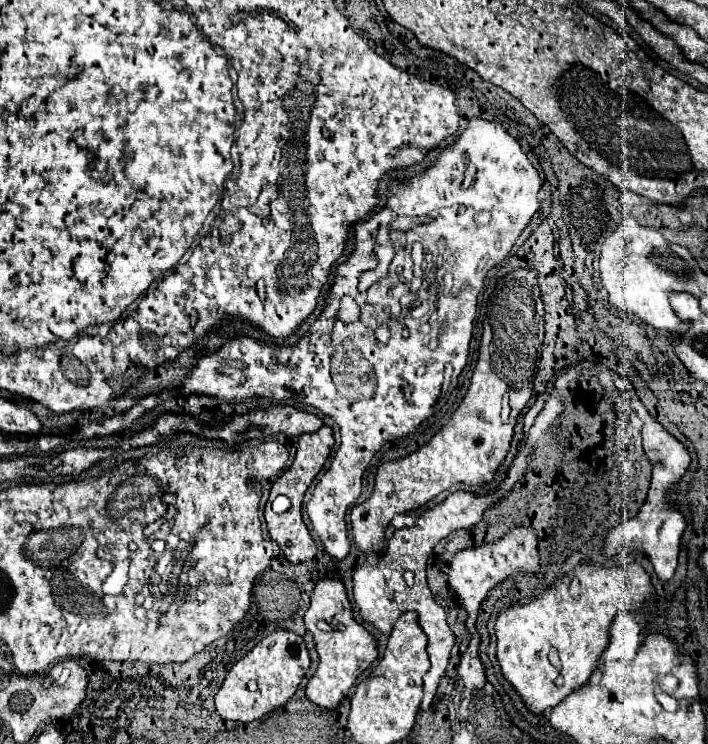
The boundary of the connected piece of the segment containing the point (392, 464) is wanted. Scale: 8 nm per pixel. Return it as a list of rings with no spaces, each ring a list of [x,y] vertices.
[[[484,324],[478,360],[480,364],[474,368],[470,388],[448,424],[416,452],[384,462],[376,472],[376,486],[370,500],[352,508],[352,536],[364,552],[380,552],[384,548],[386,528],[394,514],[410,512],[456,484],[484,484],[494,478],[496,468],[510,448],[516,418],[532,396],[534,380],[528,380],[528,384],[508,384],[508,380],[492,368],[492,328],[488,328],[488,324]]]

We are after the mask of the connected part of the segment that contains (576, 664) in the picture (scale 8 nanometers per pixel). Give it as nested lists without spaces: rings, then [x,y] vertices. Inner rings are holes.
[[[594,562],[576,564],[542,594],[530,598],[528,604],[514,602],[498,614],[496,656],[504,678],[518,690],[532,712],[542,714],[546,708],[554,708],[574,688],[588,682],[598,656],[608,644],[614,614],[618,610],[648,606],[650,594],[654,594],[654,588],[640,562],[610,568]],[[572,578],[580,580],[578,596],[570,594],[568,582]]]

